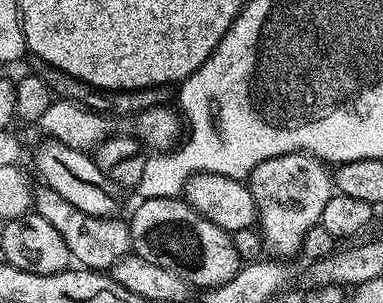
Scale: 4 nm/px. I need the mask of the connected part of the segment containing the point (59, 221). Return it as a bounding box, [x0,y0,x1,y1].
[33,186,131,270]

